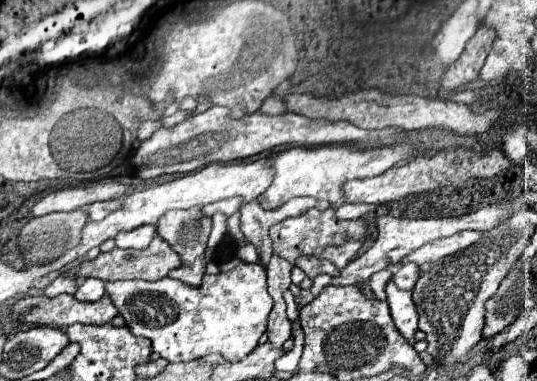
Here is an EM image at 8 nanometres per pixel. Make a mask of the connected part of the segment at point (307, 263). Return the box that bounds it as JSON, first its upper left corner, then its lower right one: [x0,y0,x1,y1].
[298,258,340,278]

